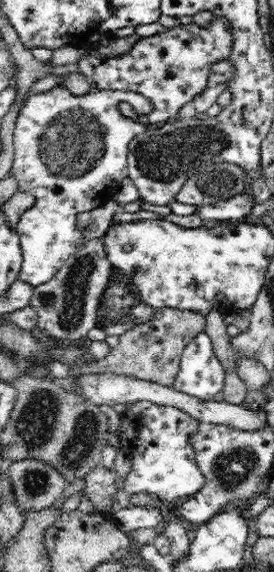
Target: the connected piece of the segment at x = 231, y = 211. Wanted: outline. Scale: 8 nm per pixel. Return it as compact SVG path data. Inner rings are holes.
M244 191L241 195L236 195L230 200L219 201L218 203L196 206L195 214L200 219L213 219L217 222L243 221L252 207L254 195L249 191Z

